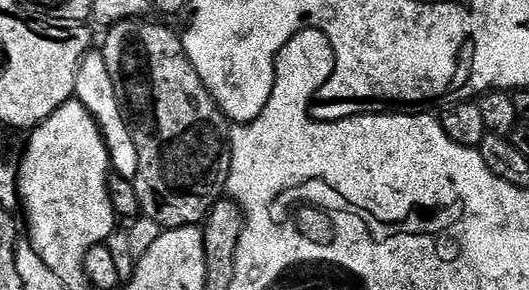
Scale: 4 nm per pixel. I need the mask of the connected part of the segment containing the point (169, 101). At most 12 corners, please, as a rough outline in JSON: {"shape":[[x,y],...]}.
{"shape":[[169,27],[101,53],[137,144],[140,215],[199,226],[227,189],[229,119]]}

